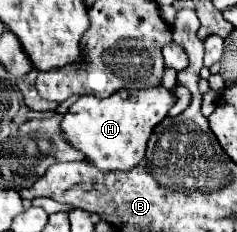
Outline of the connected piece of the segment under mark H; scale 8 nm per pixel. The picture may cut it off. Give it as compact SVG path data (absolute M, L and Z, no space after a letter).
M162 85L144 91L118 91L106 99L92 95L80 97L62 119L62 137L68 145L82 151L86 161L102 171L128 171L144 159L146 143L152 129L166 117L174 105L174 97Z

